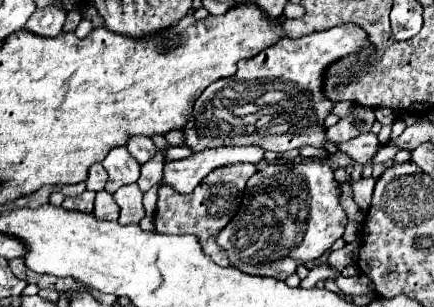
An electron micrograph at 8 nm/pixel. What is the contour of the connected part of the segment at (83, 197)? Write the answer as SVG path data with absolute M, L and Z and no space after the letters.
M85 191L79 197L73 199L65 199L63 207L69 211L81 211L81 213L93 213L93 201L95 201L95 193L93 191Z

